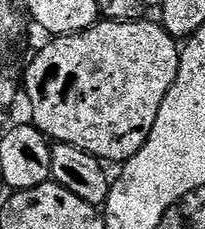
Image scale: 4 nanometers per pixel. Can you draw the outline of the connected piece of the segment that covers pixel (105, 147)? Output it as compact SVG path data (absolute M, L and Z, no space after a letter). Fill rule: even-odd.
M145 18L138 22L114 22L101 19L92 27L69 36L49 39L48 45L28 64L22 75L22 92L28 96L32 107L31 123L43 132L49 141L78 146L86 154L94 154L100 160L123 162L134 158L150 138L158 110L162 110L162 98L170 94L174 78L178 78L180 49L177 37L164 28L163 23L151 24Z

